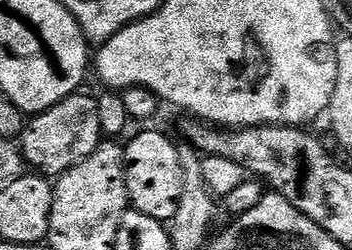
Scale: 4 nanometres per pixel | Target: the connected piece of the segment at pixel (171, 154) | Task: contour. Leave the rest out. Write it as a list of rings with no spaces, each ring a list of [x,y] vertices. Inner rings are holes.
[[[147,127],[131,142],[126,142],[125,183],[130,208],[141,211],[141,215],[149,215],[149,219],[169,223],[177,215],[177,207],[183,190],[183,172],[181,171],[181,155],[179,145],[171,142],[163,133]]]

